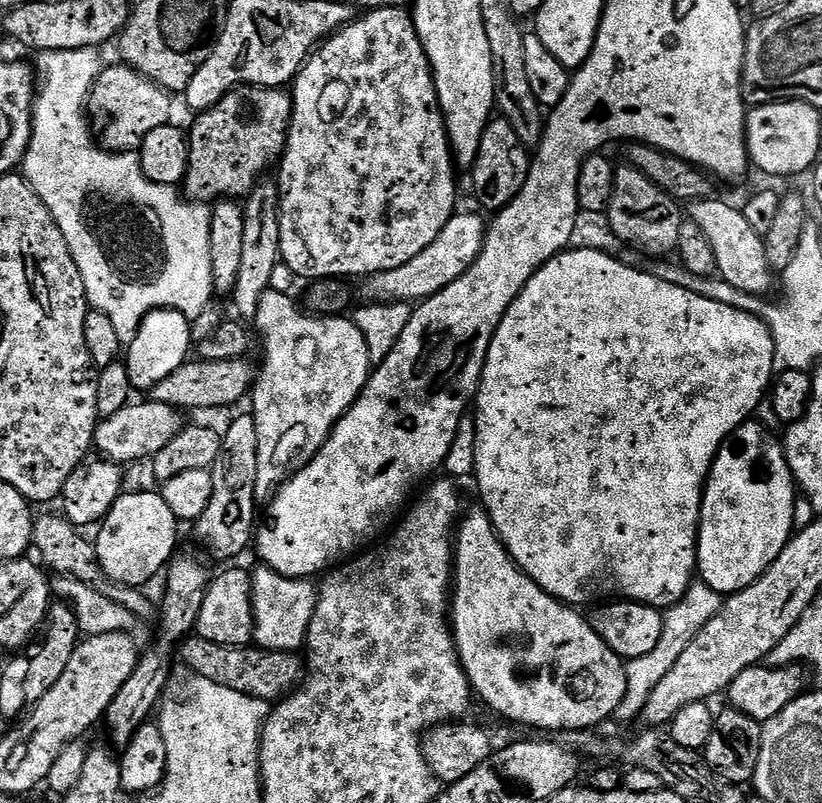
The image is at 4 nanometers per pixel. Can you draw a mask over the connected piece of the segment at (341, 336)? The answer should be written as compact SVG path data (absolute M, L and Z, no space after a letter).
M268 291L262 302L258 302L254 321L255 331L264 335L264 368L262 364L250 393L250 414L258 430L256 498L260 502L271 501L288 477L307 466L320 453L332 428L360 397L374 371L367 340L352 318L343 320L345 317L340 314L303 316L286 293L276 291Z

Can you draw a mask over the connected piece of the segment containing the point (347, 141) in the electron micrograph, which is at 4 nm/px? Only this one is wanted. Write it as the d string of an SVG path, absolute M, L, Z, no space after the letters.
M373 8L357 15L351 24L341 28L335 36L328 37L309 56L291 85L290 95L292 97L292 121L288 127L288 141L284 147L284 155L278 161L278 169L280 168L280 176L278 175L278 187L280 189L280 259L283 267L288 267L296 276L309 276L312 282L328 282L333 279L331 276L364 276L363 278L371 278L380 272L389 272L398 266L406 266L406 262L410 262L410 258L418 258L418 254L422 254L422 250L426 250L426 246L430 246L430 242L434 242L434 238L438 238L438 234L442 234L446 222L457 211L456 175L458 175L458 172L454 167L452 147L448 144L448 130L444 126L444 114L440 110L440 99L436 96L436 81L432 79L432 66L429 64L428 55L424 53L424 47L418 38L418 30L412 21L411 11L404 8Z

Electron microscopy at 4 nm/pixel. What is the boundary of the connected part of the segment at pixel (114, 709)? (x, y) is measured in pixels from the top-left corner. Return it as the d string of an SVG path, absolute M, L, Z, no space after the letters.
M188 552L185 556L179 556L180 555L177 555L166 568L168 585L164 588L164 605L161 603L158 608L158 620L159 624L161 623L160 632L158 628L158 642L160 638L160 645L158 645L149 656L148 653L141 655L140 665L136 667L134 674L130 674L130 678L126 678L124 689L114 698L114 702L110 702L110 706L106 710L102 721L103 727L108 727L108 736L113 740L111 743L120 750L127 748L141 724L149 723L151 716L148 715L150 715L151 712L153 715L153 713L157 711L164 694L164 687L167 686L170 671L174 664L174 653L177 651L180 641L195 629L196 623L198 622L198 614L202 614L202 602L206 602L208 587L212 585L214 579L213 573L208 573L207 566L204 565L194 553Z

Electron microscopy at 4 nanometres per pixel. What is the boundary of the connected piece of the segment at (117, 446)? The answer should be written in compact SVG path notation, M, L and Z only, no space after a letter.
M129 402L124 409L119 410L113 417L101 419L96 425L96 439L94 448L103 459L113 460L115 464L129 466L135 460L147 461L156 456L170 438L182 431L186 426L181 409L171 408L165 404L147 402L148 404L136 404Z

